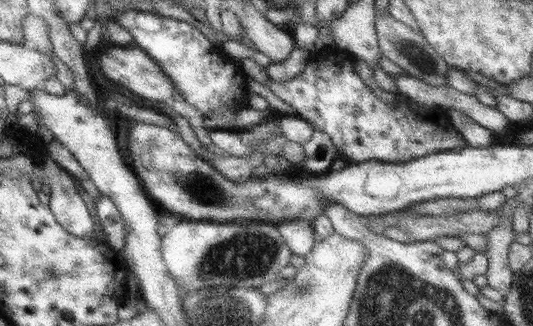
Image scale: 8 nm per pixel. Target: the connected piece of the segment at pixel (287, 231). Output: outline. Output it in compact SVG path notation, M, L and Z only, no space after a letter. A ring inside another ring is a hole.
M303 218L283 220L277 226L285 245L291 249L291 252L301 255L301 257L306 257L307 253L311 253L316 245L315 231L311 220Z

